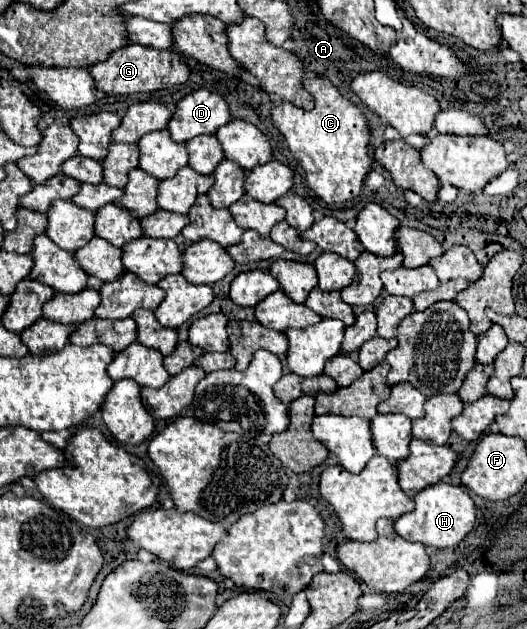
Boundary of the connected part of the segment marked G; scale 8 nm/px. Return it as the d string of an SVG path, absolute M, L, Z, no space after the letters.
M126 44L114 50L106 62L88 66L88 72L94 78L94 84L104 94L134 94L134 92L154 92L162 88L170 88L188 80L188 66L182 62L176 50L156 50L140 44Z

